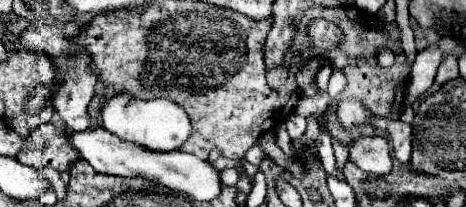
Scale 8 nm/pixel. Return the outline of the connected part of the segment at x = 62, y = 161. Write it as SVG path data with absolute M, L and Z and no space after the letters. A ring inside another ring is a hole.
M50 121L42 123L28 139L30 145L18 153L18 161L24 165L32 165L36 169L48 165L62 173L80 159L80 153L70 145L70 133L64 125L58 127Z

